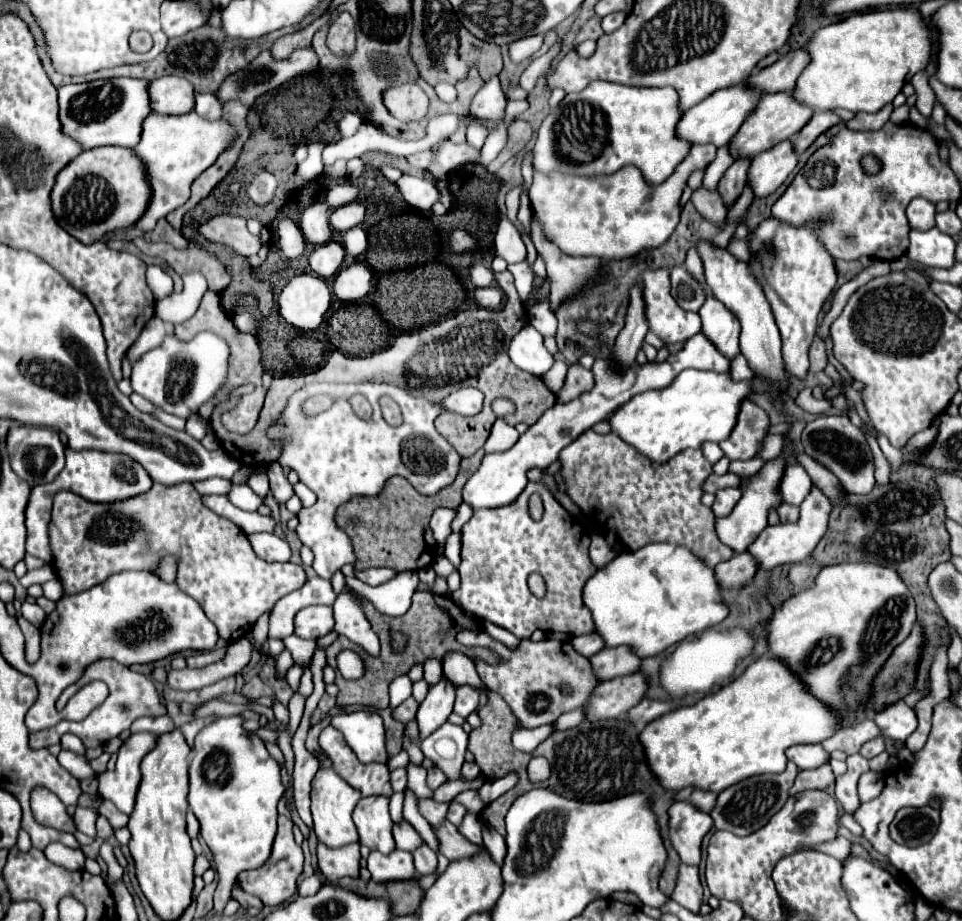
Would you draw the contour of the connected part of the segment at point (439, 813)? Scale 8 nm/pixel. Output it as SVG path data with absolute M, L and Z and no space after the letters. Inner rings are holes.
M419 799L417 801L419 813L431 823L431 825L441 825L445 821L447 813L447 803L437 803L433 799Z

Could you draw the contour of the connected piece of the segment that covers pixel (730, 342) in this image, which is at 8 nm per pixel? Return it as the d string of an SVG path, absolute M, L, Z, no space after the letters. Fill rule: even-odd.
M713 295L707 297L707 301L699 309L699 315L703 321L705 337L709 337L717 345L717 349L733 359L739 353L739 319Z

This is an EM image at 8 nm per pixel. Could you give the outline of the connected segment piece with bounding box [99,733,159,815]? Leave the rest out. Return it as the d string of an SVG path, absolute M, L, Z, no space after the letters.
M135 733L119 749L117 769L113 773L105 771L99 775L99 795L115 803L115 807L131 815L135 805L135 793L141 781L139 763L157 745L159 735L155 733Z

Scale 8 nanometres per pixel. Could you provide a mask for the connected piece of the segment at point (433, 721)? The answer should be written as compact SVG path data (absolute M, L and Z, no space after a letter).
M439 681L437 685L429 687L427 699L421 703L417 711L417 725L419 725L419 741L429 737L433 731L437 731L443 723L447 723L447 717L453 711L455 701L455 689L449 685L449 681Z

